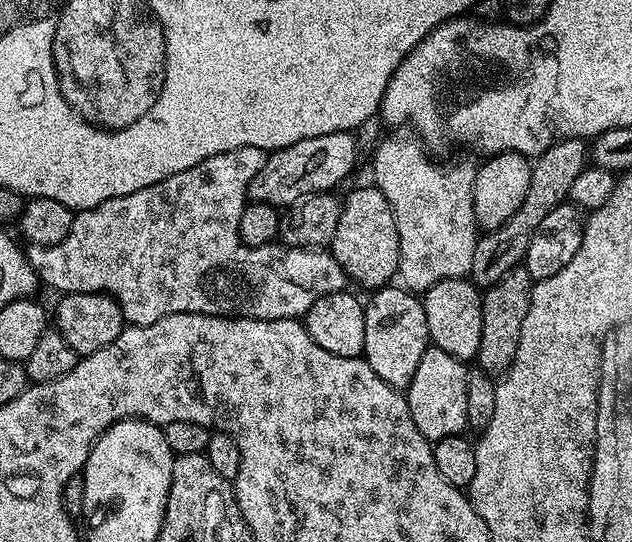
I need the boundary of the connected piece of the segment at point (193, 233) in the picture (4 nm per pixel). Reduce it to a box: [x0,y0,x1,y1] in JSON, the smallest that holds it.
[26,146,346,326]

